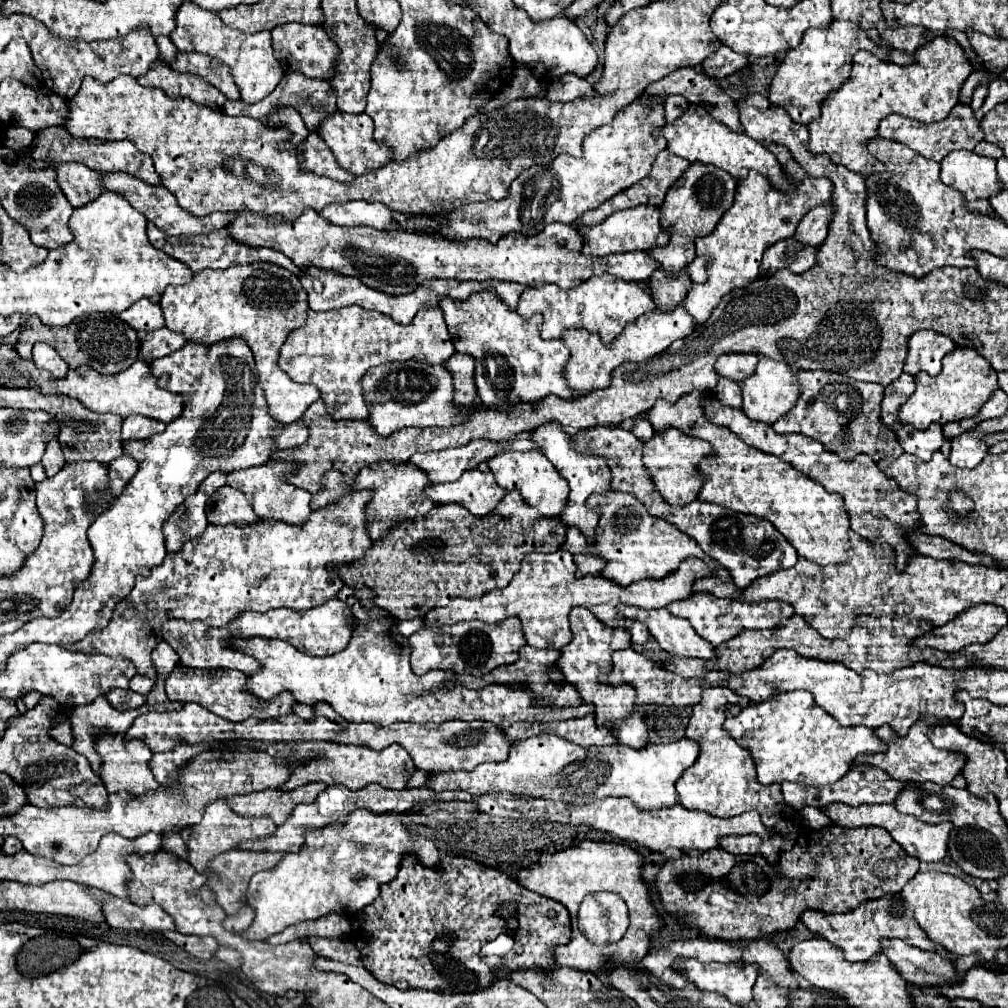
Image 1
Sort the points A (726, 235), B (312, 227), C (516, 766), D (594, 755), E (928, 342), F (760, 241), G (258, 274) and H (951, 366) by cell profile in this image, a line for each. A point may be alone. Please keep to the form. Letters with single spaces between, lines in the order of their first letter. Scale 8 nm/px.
A F
B
C D
E
G
H

